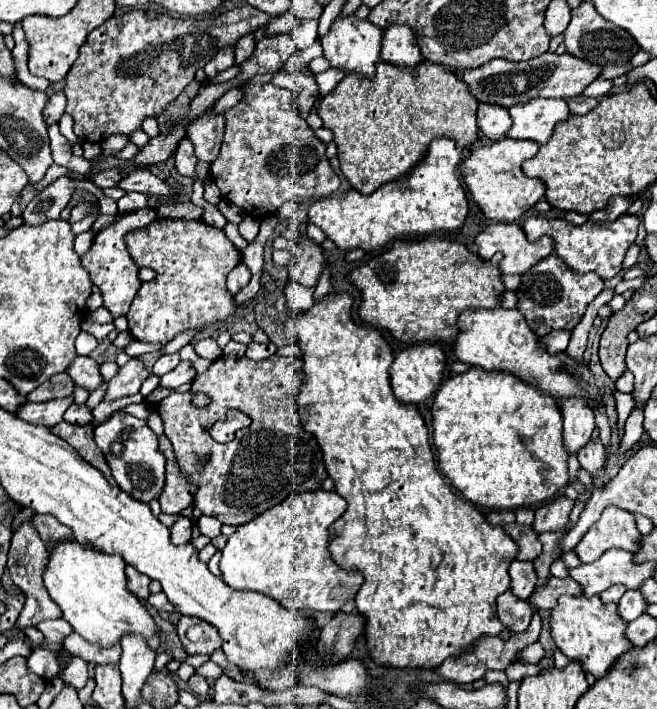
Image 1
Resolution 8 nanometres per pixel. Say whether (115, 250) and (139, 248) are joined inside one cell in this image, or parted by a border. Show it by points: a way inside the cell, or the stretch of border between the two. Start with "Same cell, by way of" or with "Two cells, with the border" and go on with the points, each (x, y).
Two cells, with the border (140, 268), (128, 252), (124, 236), (128, 232), (134, 231), (136, 228), (146, 227), (149, 223), (158, 219)

